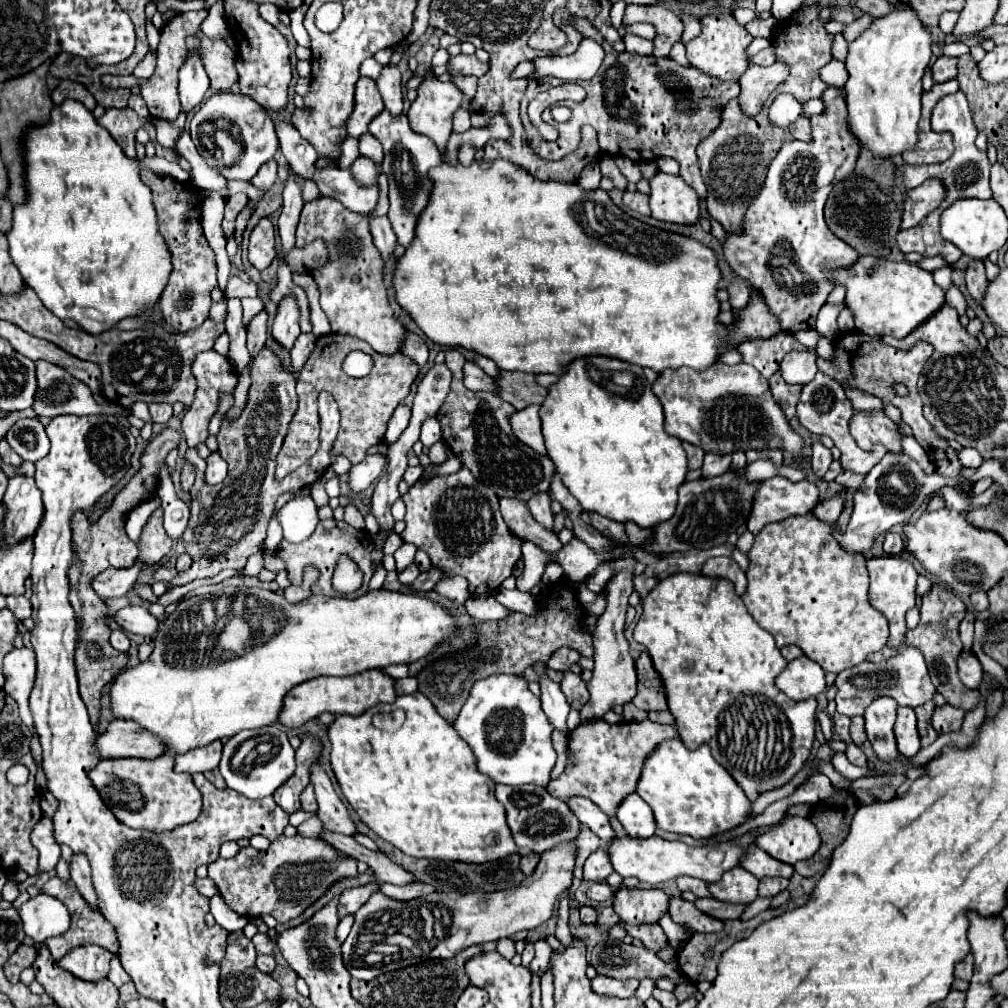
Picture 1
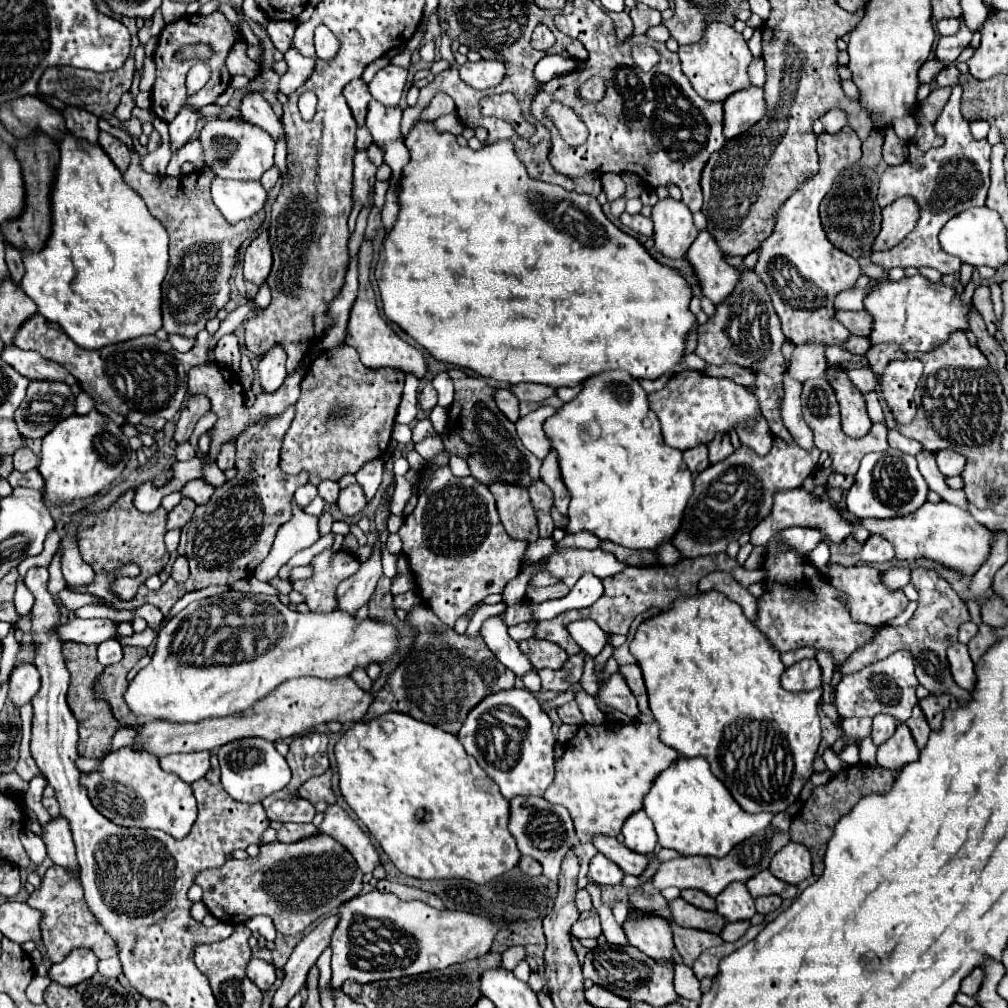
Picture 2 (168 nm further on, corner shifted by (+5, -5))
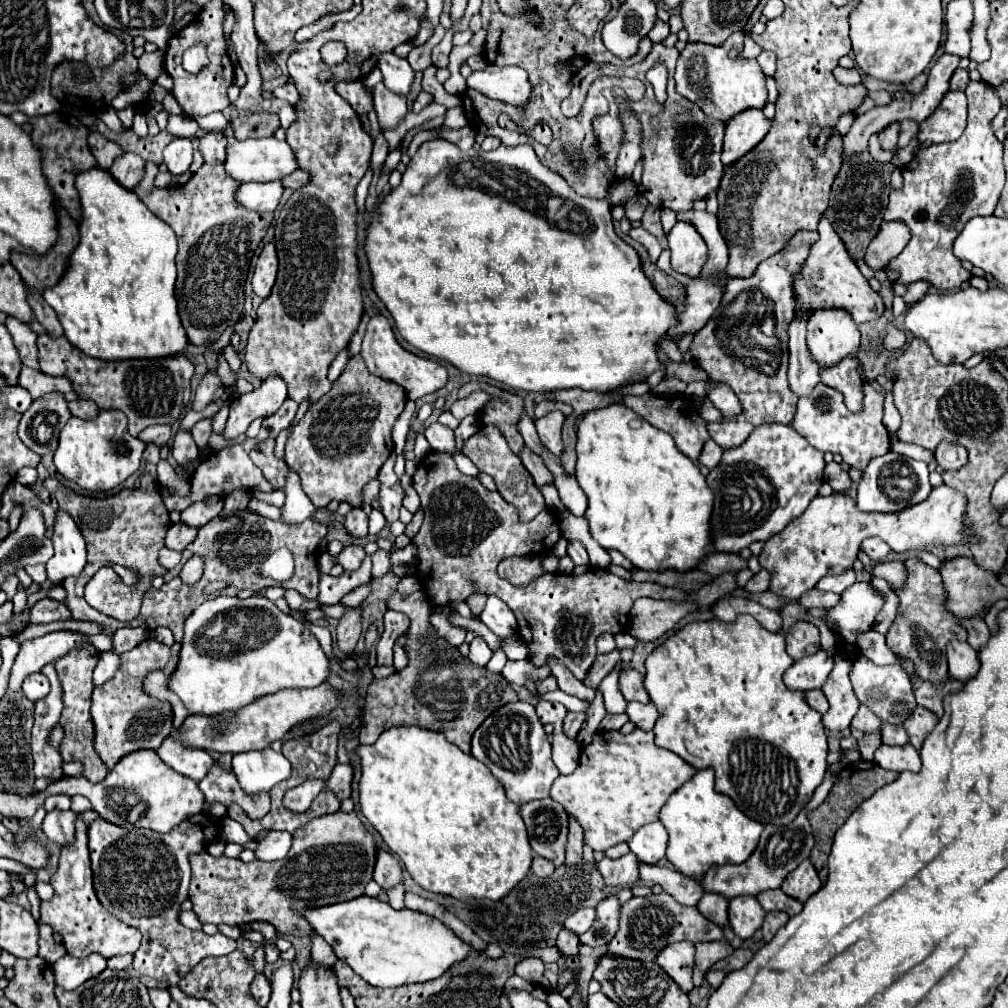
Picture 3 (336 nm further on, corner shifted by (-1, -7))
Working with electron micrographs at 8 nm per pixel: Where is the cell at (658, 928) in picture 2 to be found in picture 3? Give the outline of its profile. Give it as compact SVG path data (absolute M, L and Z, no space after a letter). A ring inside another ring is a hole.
M683 940L677 944L667 944L657 954L657 960L655 960L679 984L683 992L693 990L693 982L691 982L693 954L695 954L695 944L689 940Z

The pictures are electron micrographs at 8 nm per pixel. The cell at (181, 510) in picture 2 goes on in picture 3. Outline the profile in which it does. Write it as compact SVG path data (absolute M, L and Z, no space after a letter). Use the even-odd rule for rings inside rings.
M181 522L173 524L169 528L169 532L167 532L167 538L165 538L167 548L171 548L171 550L185 550L185 546L195 540L197 530L199 528L189 528L187 524L181 524Z

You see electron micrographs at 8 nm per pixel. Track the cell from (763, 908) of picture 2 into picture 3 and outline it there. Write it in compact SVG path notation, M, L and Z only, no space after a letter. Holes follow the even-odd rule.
M767 912L767 914L765 914L765 920L763 920L763 926L761 926L761 930L763 930L763 940L769 942L769 940L775 936L775 932L777 932L787 920L789 920L787 912Z

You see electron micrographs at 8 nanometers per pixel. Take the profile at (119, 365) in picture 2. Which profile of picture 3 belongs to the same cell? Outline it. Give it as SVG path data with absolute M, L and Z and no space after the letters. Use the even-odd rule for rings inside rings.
M47 334L37 338L37 360L41 372L53 376L67 376L73 380L75 392L81 398L95 400L101 410L121 410L129 420L129 434L137 436L151 424L175 424L181 418L181 406L185 410L185 388L187 402L191 392L191 378L195 364L181 356L165 356L165 360L115 360L105 362L83 354L77 346L69 344L65 336L51 338Z

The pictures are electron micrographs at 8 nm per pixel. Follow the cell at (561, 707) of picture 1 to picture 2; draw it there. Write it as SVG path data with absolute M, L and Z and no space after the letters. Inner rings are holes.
M501 614L489 616L483 622L481 638L485 640L487 648L495 654L495 658L499 658L499 662L513 670L517 676L523 676L527 670L533 670L527 656L519 650L519 644L507 634L507 624Z

